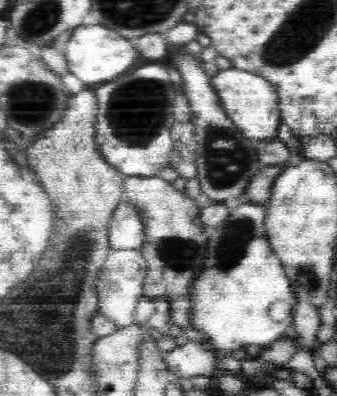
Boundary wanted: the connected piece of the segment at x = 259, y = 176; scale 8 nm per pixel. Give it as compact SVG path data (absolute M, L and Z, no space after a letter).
M291 155L287 163L281 165L261 167L259 173L254 174L251 178L250 185L247 186L245 194L241 196L239 201L249 201L257 204L267 204L271 190L275 186L275 179L279 173L283 172L289 166L297 166L303 160L301 157Z

